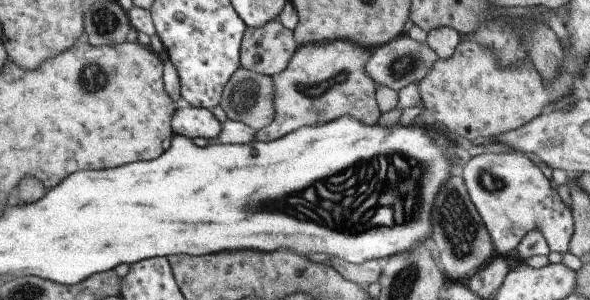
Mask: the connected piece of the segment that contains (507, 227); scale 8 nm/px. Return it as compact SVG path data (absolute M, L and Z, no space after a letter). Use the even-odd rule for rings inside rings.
M519 152L479 154L472 158L467 157L461 165L462 180L464 181L466 192L488 231L495 256L504 257L509 255L517 247L521 238L533 230L539 231L544 239L550 243L548 246L550 250L561 254L568 251L568 243L574 226L570 209L557 195L557 192L551 188L549 180L543 176L543 173L531 160Z

